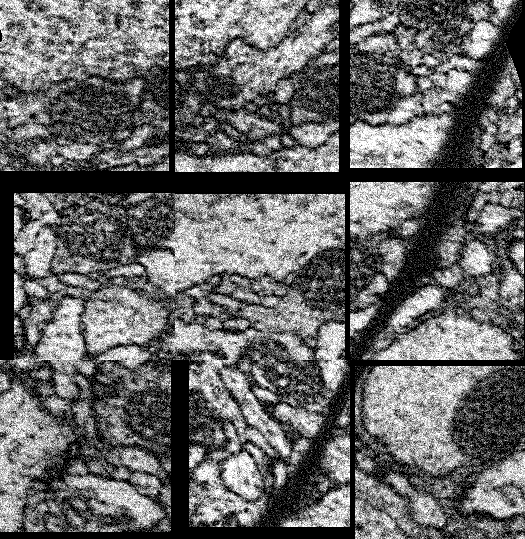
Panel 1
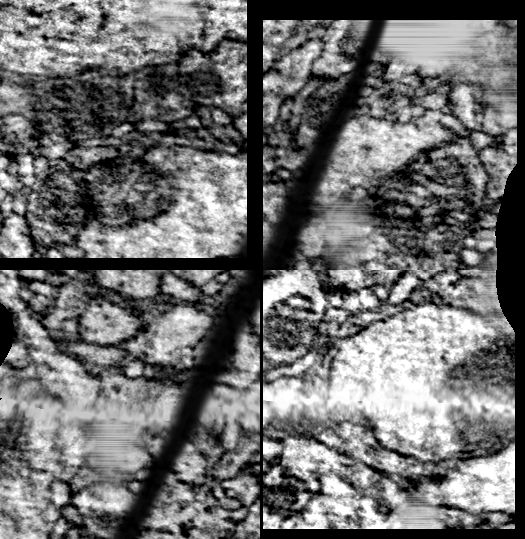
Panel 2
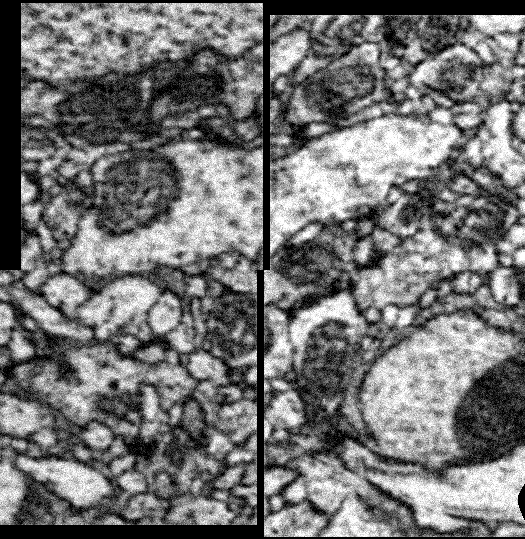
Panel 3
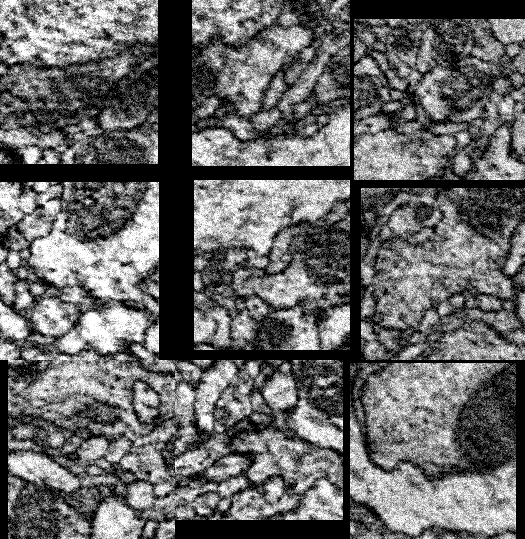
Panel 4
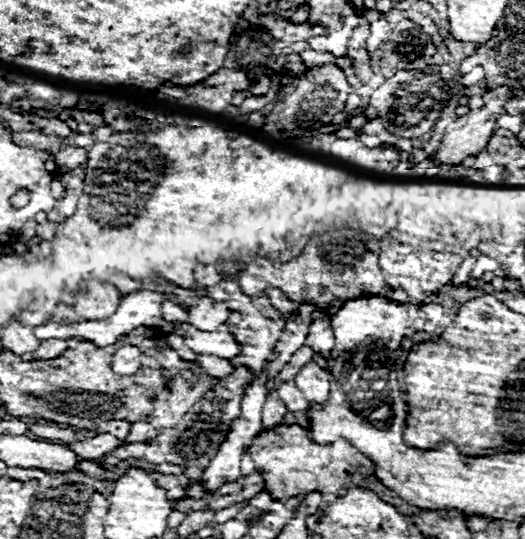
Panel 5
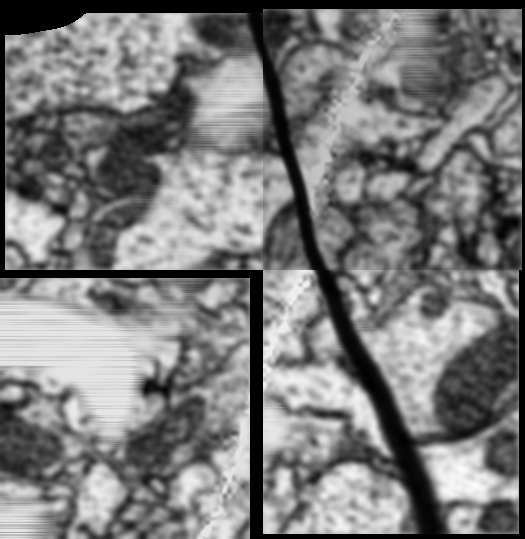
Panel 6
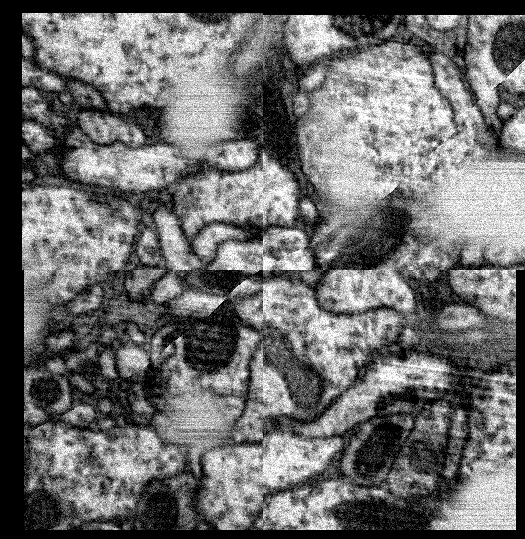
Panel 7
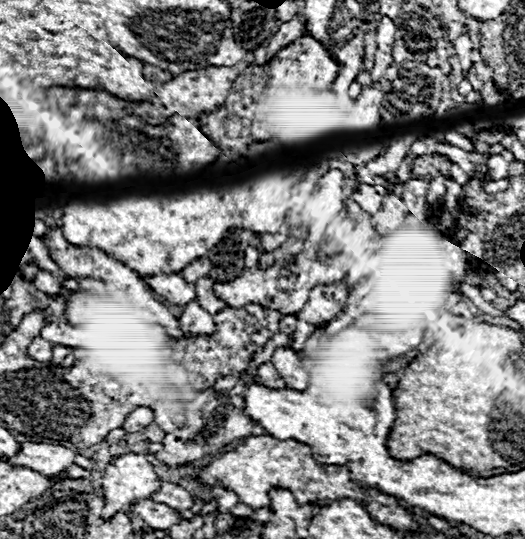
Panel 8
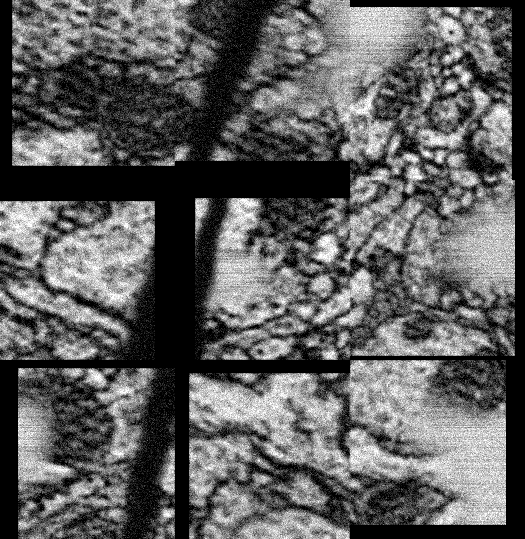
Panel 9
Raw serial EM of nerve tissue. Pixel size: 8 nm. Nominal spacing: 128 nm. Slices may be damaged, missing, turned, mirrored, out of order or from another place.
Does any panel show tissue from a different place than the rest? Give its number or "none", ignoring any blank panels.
7

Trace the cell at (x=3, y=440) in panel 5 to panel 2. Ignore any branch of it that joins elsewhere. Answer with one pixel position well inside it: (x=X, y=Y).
(x=114, y=514)

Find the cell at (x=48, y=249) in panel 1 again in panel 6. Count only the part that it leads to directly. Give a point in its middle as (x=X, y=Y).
(x=33, y=440)

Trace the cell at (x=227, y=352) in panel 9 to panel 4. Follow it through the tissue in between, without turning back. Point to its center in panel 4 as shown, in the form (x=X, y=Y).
(x=282, y=393)

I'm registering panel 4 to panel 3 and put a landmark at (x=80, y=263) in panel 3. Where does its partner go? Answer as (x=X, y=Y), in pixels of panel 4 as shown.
(x=55, y=269)

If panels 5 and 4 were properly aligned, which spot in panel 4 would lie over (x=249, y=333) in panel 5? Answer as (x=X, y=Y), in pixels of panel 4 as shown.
(x=235, y=344)

